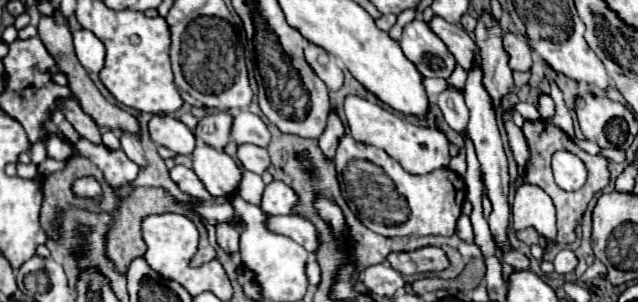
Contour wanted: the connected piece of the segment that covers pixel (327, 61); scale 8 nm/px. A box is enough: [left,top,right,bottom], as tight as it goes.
[306,43,344,91]

